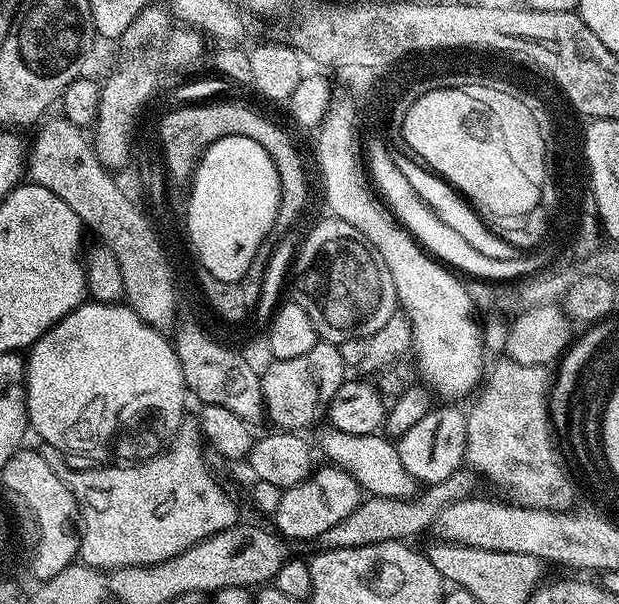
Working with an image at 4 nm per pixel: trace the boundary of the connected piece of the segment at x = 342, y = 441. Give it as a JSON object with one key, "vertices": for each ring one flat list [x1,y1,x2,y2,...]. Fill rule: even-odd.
{"vertices":[[330,428,328,432,329,434,321,441,326,455,329,456,328,460,337,468,349,472,368,496,403,501,414,496,413,476,407,471,407,467,403,467,403,463,399,460,397,446,388,436,381,437,380,432,371,435,347,435,334,428]]}

